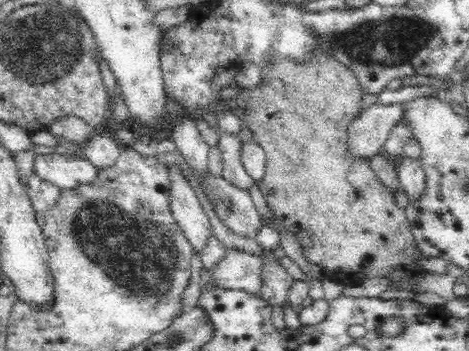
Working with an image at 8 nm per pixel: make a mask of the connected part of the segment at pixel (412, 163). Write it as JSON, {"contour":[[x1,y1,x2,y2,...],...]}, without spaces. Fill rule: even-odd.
{"contour":[[404,156,396,170,401,191,405,191,405,195,409,197,409,206,413,206,419,198,425,197,427,191,427,177,423,166,419,159]]}

